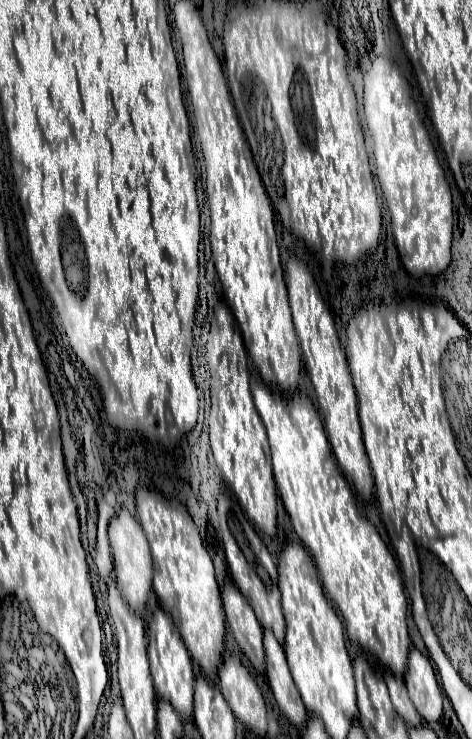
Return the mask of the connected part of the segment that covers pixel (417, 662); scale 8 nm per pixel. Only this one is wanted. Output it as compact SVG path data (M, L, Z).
M411 647L411 653L409 653L405 685L421 717L427 723L439 721L443 715L443 691L437 683L429 657L423 655L417 647Z

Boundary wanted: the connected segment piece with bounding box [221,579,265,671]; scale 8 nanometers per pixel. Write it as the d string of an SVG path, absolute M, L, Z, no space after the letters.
M227 579L223 587L223 609L227 615L227 623L241 647L241 651L249 657L255 669L265 667L265 653L263 653L263 627L259 625L253 607L241 595L231 579Z

